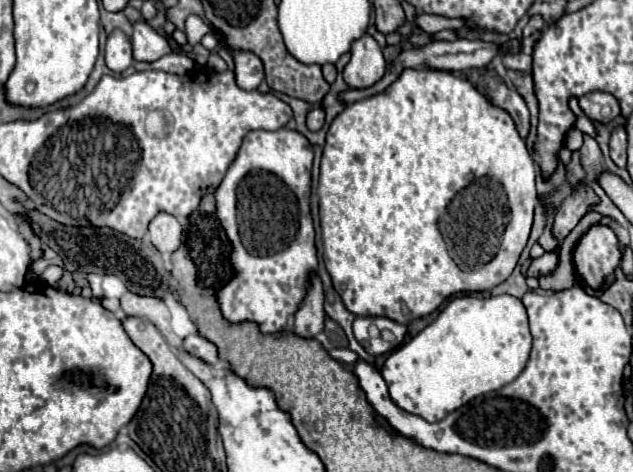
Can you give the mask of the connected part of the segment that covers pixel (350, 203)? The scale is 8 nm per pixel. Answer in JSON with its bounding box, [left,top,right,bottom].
[317,69,538,325]

